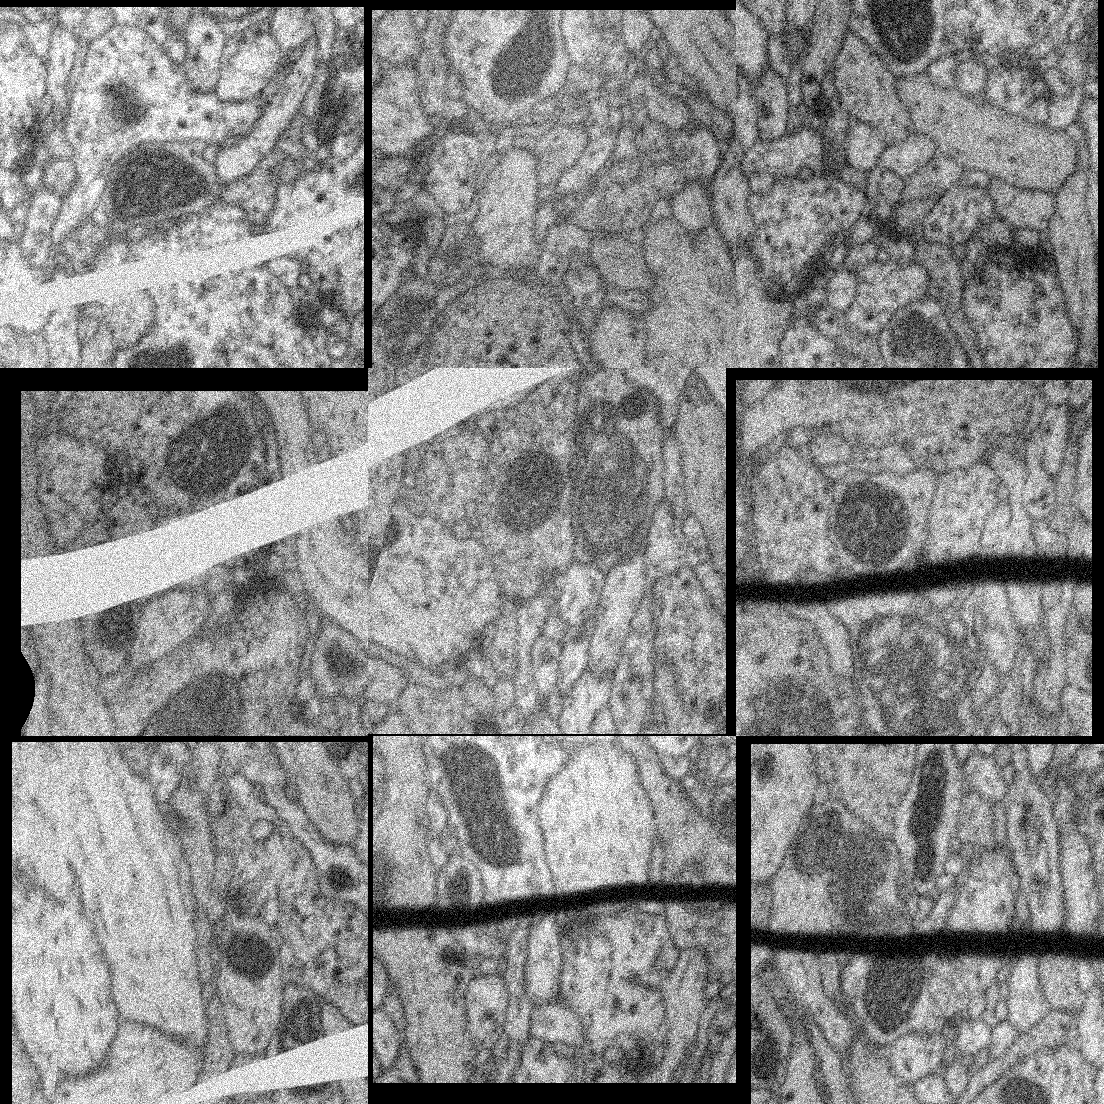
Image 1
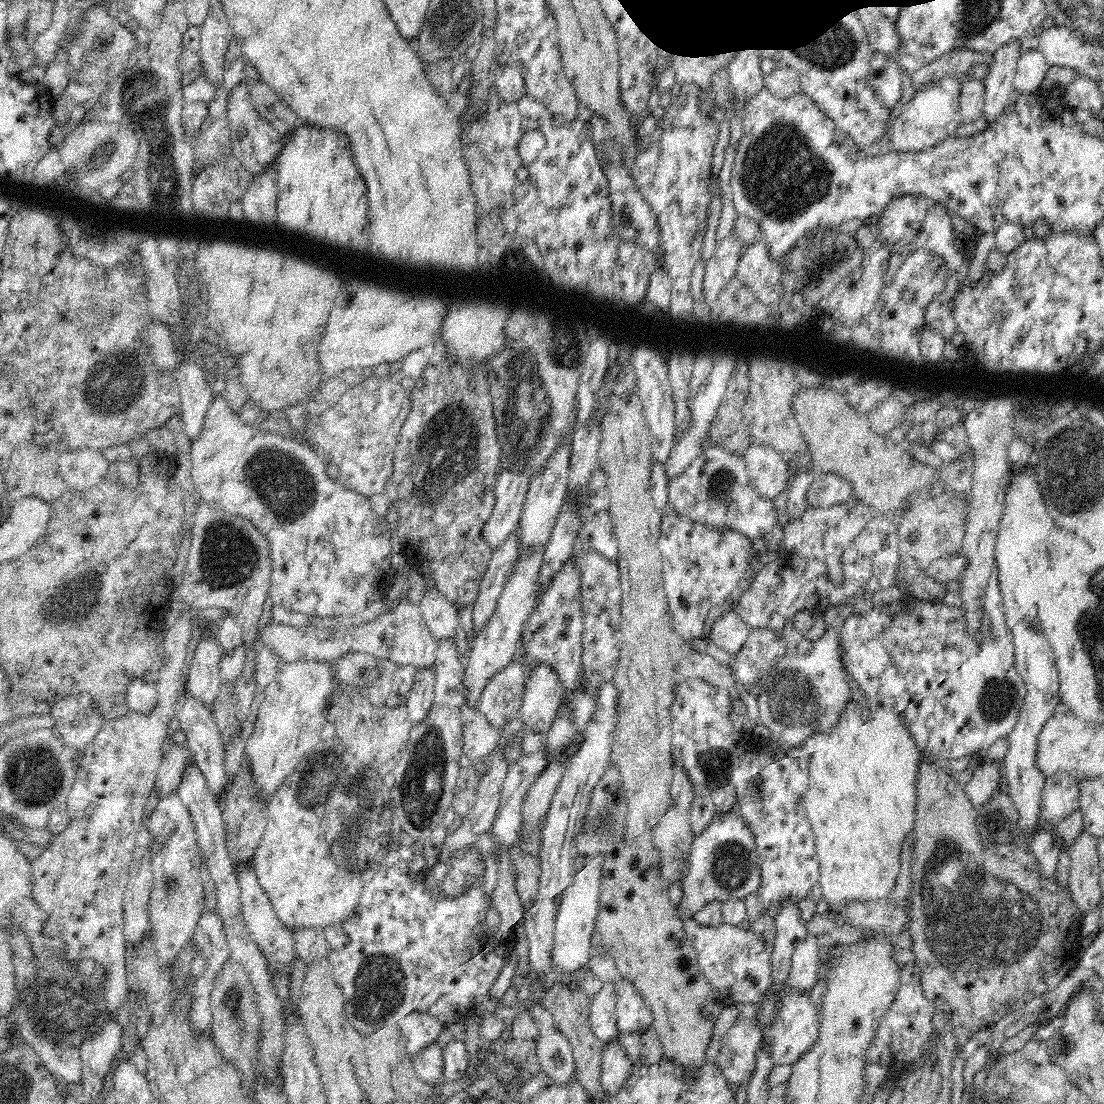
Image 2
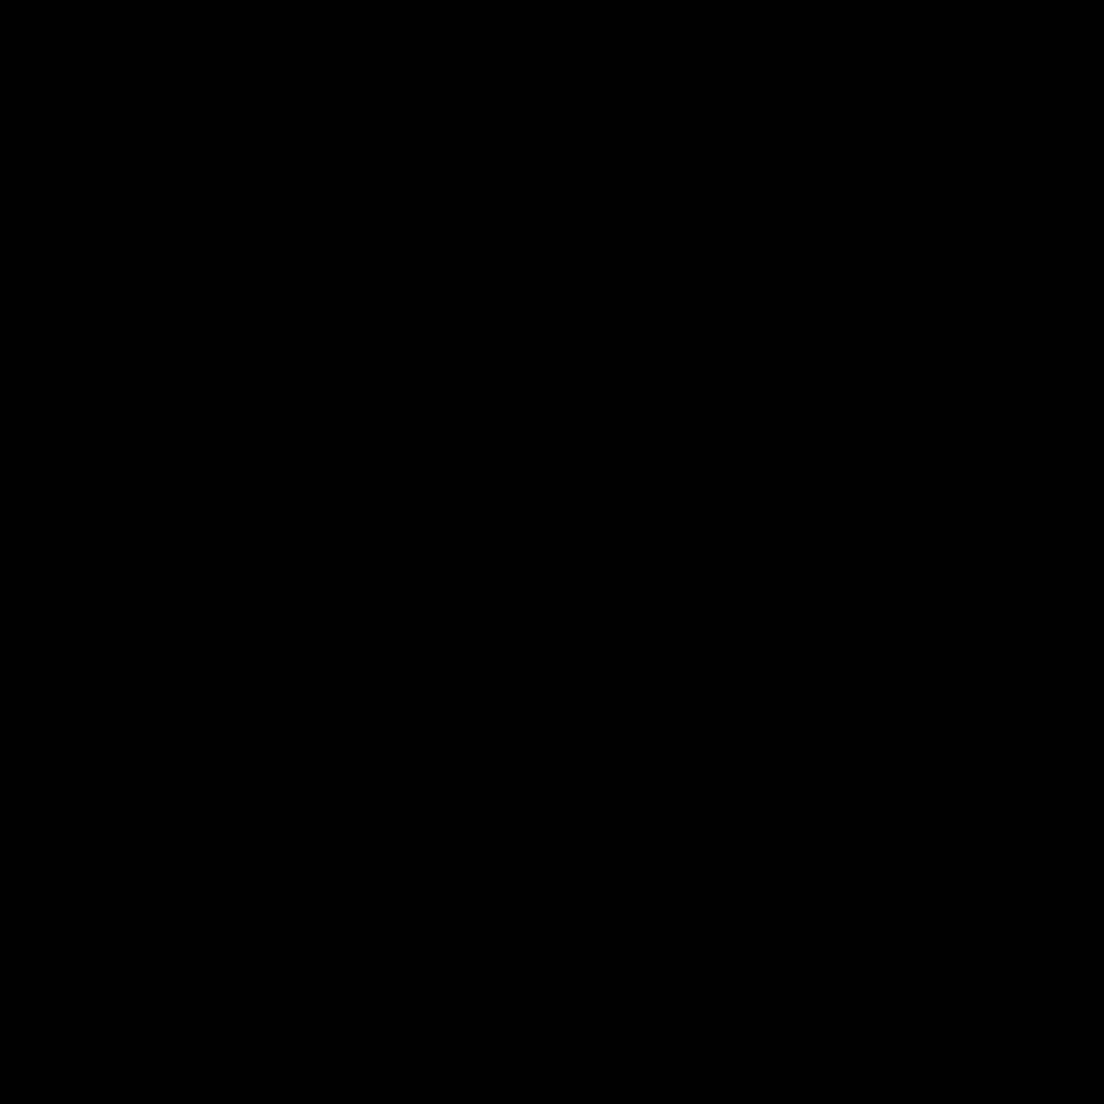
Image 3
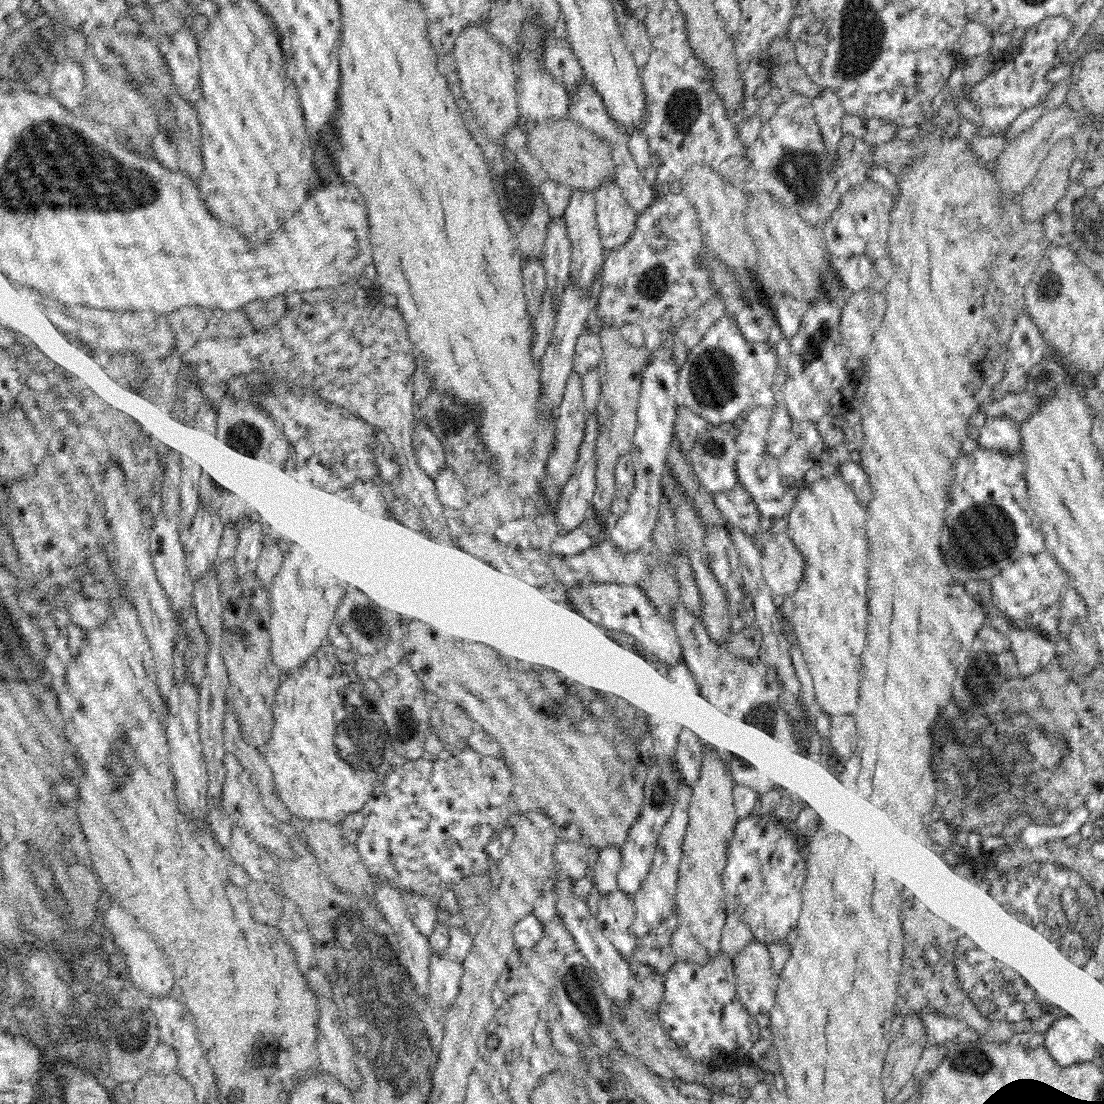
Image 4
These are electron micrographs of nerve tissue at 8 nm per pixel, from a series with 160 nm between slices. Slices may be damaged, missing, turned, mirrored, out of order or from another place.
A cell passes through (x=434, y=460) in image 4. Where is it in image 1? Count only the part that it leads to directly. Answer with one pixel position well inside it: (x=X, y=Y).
(x=545, y=654)

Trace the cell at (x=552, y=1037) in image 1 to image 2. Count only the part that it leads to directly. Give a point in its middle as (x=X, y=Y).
(x=795, y=1027)

